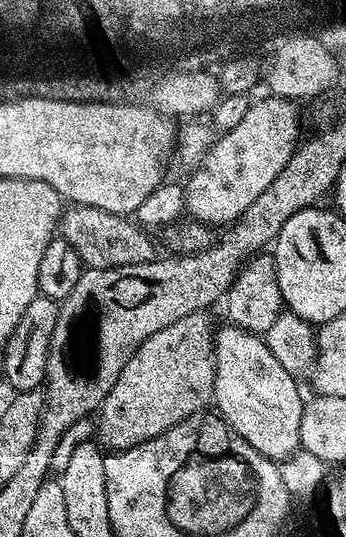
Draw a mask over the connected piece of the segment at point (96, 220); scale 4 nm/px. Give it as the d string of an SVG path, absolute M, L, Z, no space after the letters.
M79 205L69 206L63 212L58 231L63 239L70 245L74 245L80 262L85 268L110 269L122 265L150 263L158 255L151 237L148 236L151 234L145 228L131 218L115 215L106 209Z

